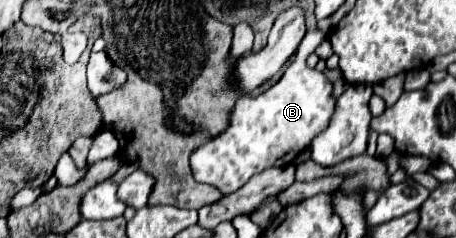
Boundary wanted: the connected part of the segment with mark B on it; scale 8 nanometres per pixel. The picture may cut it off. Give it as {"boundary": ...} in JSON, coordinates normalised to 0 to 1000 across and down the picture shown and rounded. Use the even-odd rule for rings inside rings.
{"boundary":[[[702,126],[675,130],[647,256],[594,374],[568,408],[529,408],[520,424],[498,550],[467,576],[419,651],[421,731],[432,765],[474,777],[489,815],[513,807],[577,710],[638,693],[638,676],[682,609],[682,584],[717,542],[739,433],[730,349],[713,307],[678,290],[669,265],[711,155]]]}

